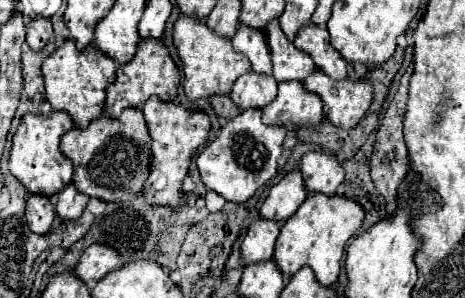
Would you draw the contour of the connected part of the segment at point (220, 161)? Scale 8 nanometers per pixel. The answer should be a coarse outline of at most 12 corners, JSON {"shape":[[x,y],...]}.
{"shape":[[259,108],[229,118],[199,154],[209,190],[249,200],[277,174],[287,126]]}

